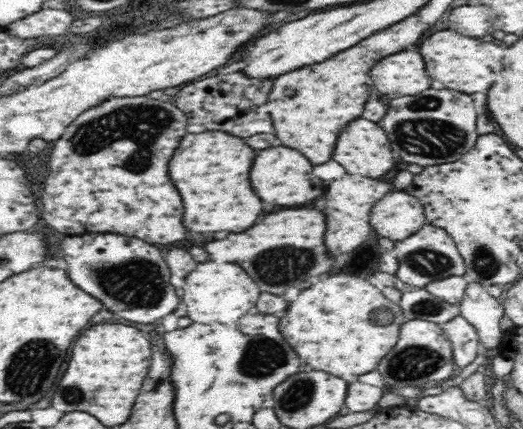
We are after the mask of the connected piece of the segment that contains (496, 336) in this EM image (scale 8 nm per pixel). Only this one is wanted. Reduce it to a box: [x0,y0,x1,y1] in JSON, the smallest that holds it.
[434,281,504,387]

